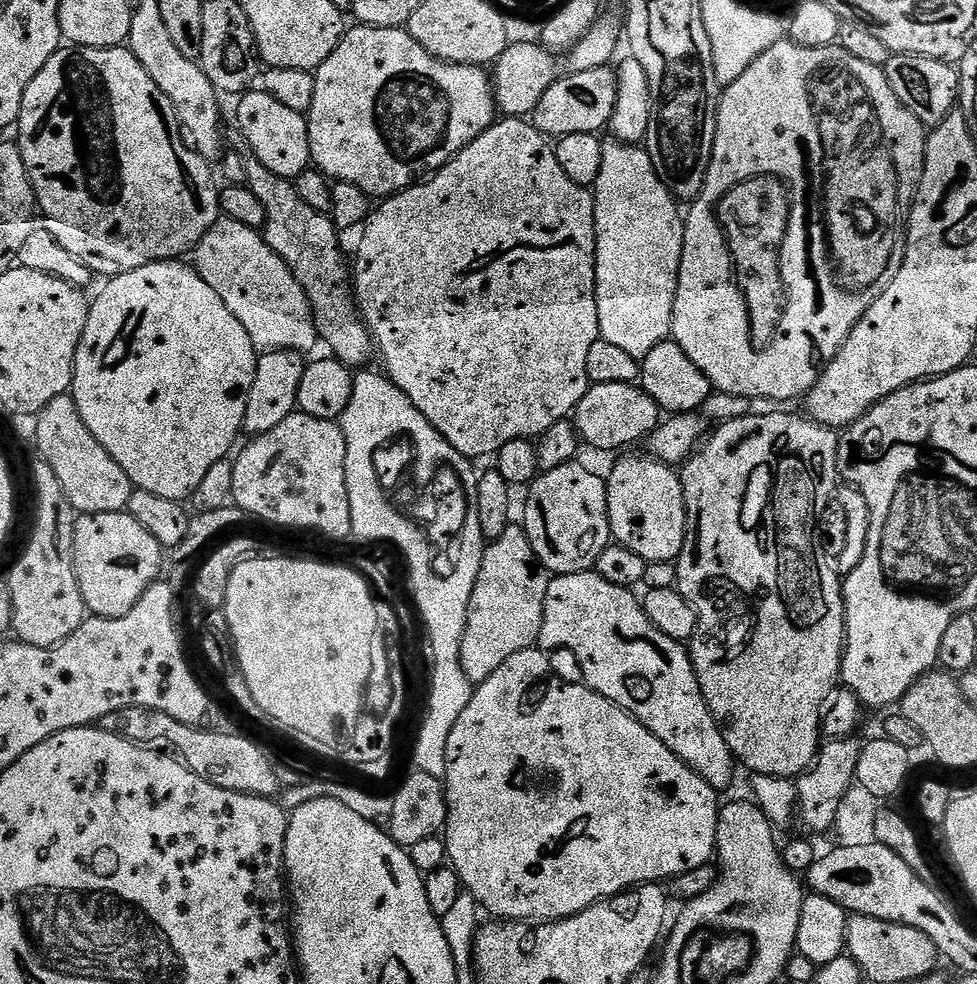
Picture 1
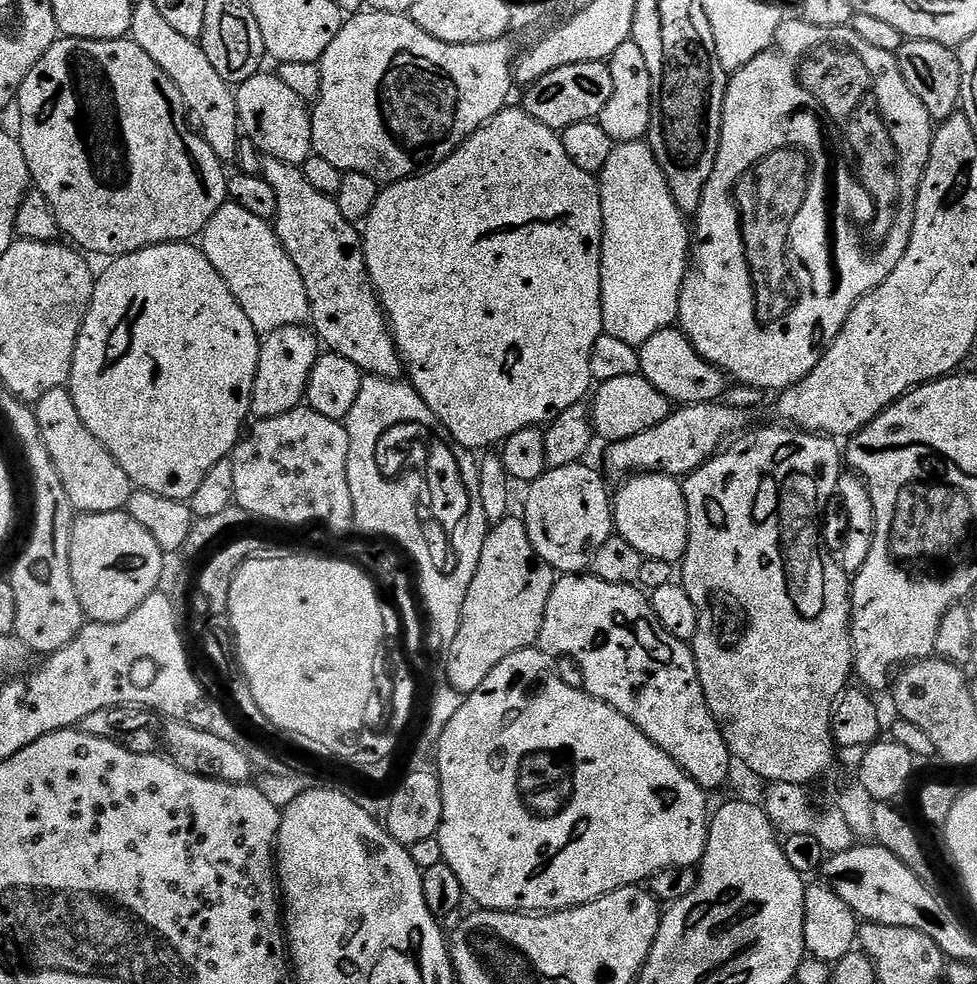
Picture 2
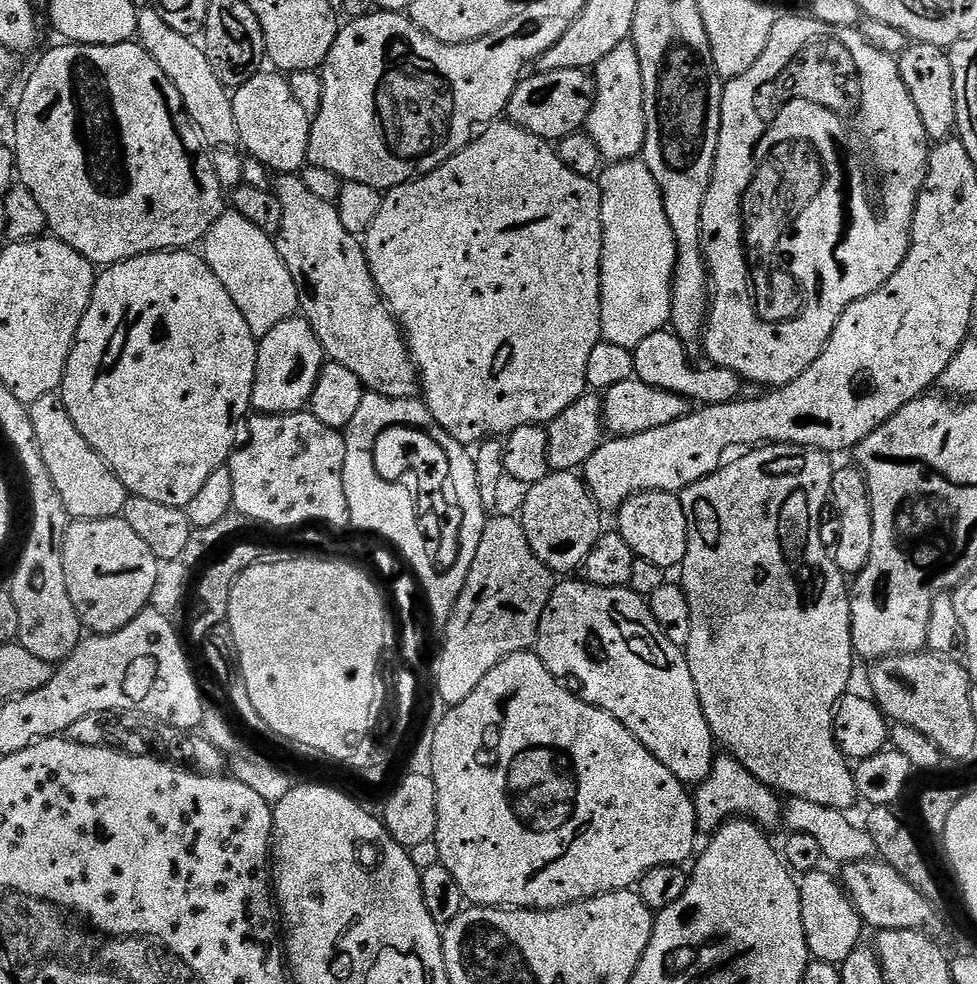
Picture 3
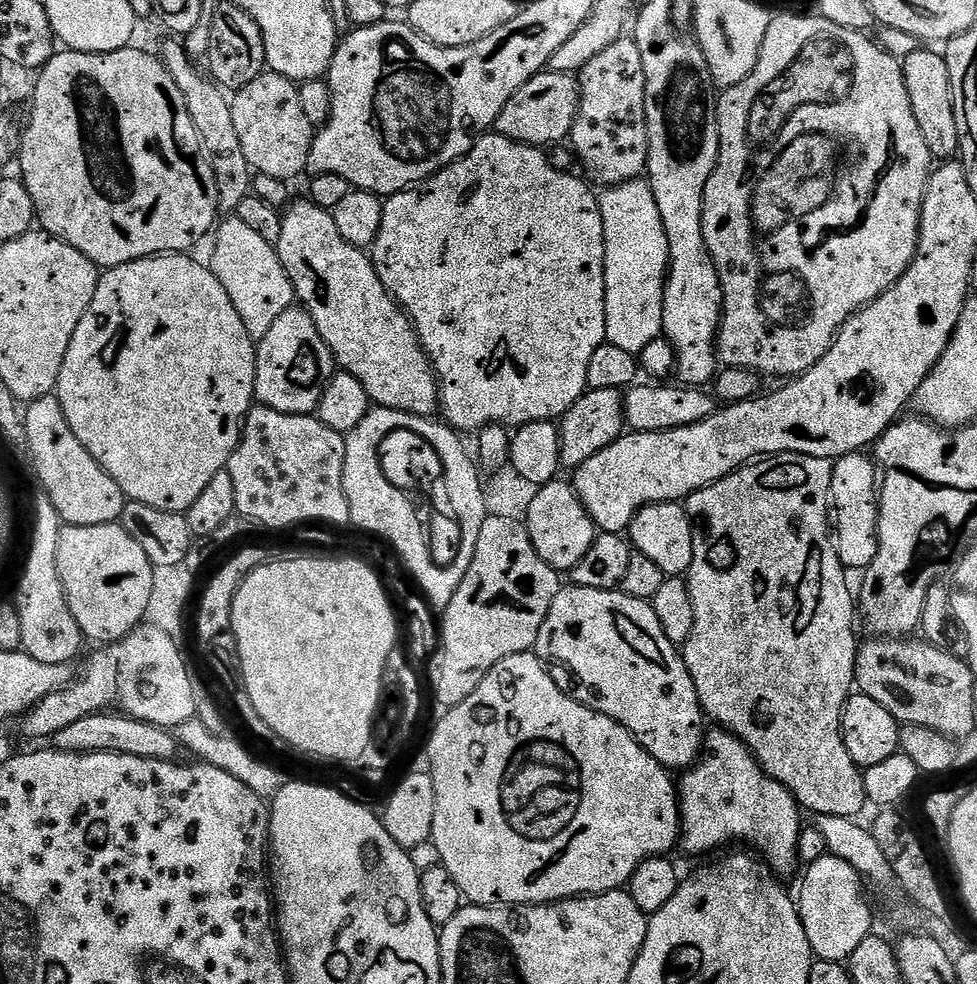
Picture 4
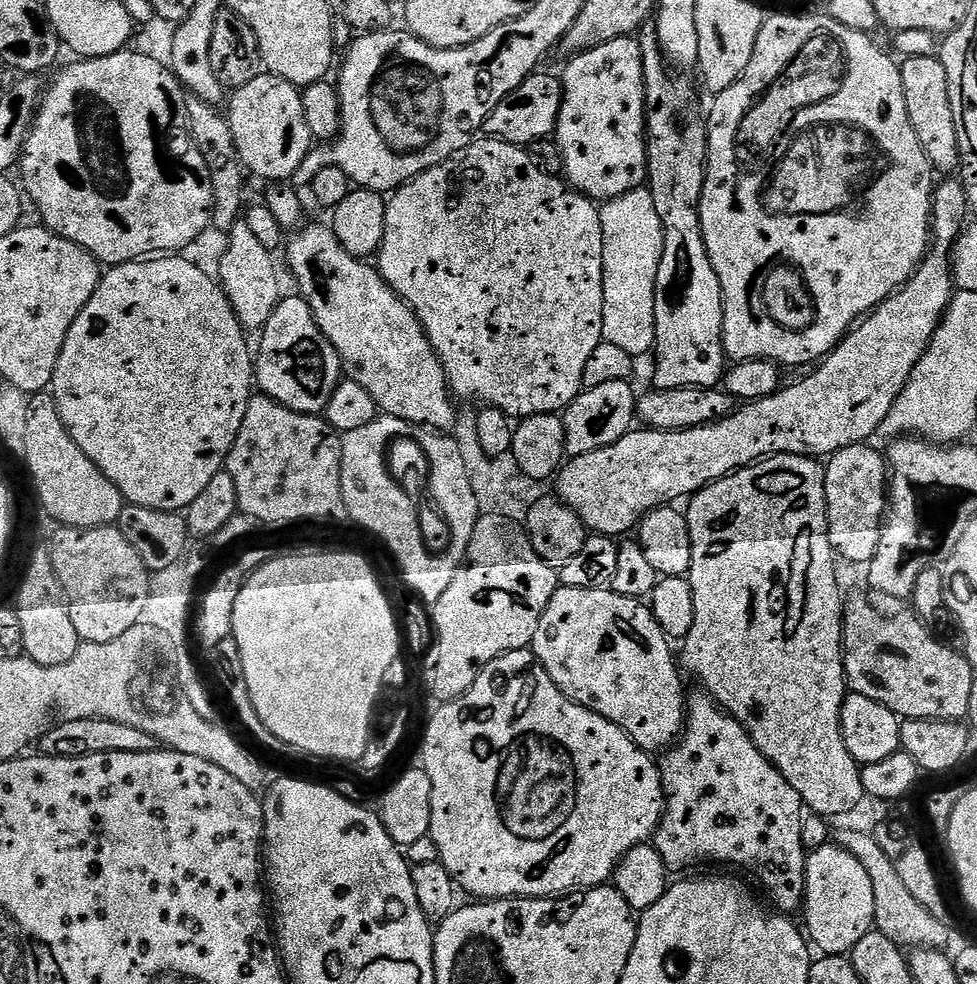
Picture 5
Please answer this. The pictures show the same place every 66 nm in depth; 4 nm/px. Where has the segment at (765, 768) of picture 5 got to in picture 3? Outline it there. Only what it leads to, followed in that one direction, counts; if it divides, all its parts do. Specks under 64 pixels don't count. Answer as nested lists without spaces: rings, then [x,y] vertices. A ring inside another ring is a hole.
[[[731,754],[723,755],[713,759],[710,774],[695,789],[697,825],[701,829],[715,830],[729,818],[754,820],[761,826],[779,825],[782,820],[781,797],[773,789],[758,782],[758,778],[754,778],[750,770],[746,770],[746,766],[739,764]]]

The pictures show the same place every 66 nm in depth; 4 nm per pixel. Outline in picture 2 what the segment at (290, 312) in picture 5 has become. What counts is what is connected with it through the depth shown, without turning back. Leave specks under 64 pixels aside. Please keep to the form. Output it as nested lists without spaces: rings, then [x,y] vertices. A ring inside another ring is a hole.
[[[304,326],[280,328],[263,337],[256,381],[252,387],[250,412],[253,417],[265,420],[301,407],[308,390],[308,375],[311,374],[318,359],[316,348],[318,349],[317,337]]]

